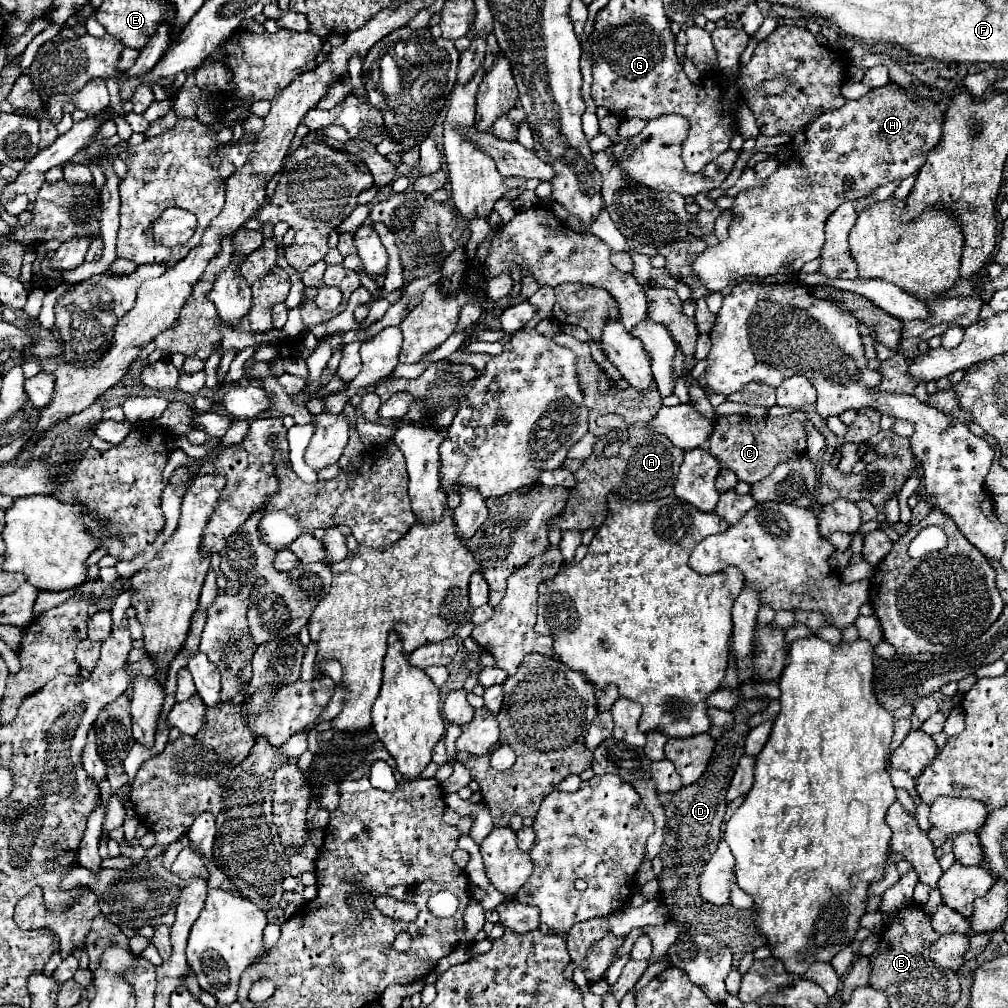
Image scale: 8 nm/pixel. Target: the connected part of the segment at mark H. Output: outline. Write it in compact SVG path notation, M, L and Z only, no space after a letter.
M893 82L883 88L871 90L859 100L849 100L843 108L821 114L821 118L817 118L817 122L813 122L813 126L805 130L807 142L789 162L781 164L779 170L771 174L763 186L745 190L735 198L729 238L719 242L717 246L709 246L695 258L695 262L691 264L693 276L707 288L707 292L721 292L731 282L731 278L751 274L757 278L765 278L799 272L805 262L819 258L825 242L823 224L835 208L839 208L847 200L867 196L881 184L897 178L907 178L925 164L927 152L941 138L943 114L943 106L929 106L929 110L913 106L913 100L907 98L905 90Z

